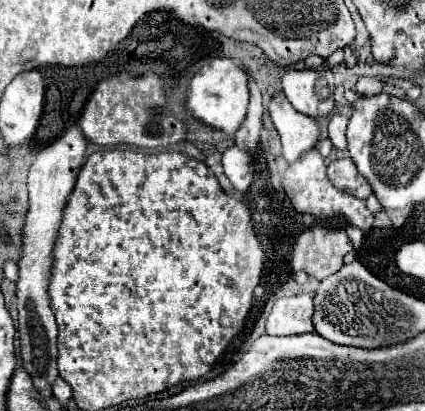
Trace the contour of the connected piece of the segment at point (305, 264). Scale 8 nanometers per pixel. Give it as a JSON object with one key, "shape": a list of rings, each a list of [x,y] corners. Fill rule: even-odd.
{"shape":[[[315,225],[295,241],[291,268],[294,272],[307,272],[315,280],[323,280],[343,266],[343,256],[351,250],[353,244],[345,229]]]}

